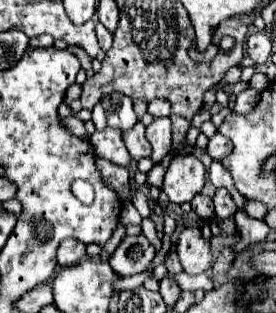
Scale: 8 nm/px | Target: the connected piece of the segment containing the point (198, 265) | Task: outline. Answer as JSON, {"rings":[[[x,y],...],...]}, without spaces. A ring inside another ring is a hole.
{"rings":[[[190,227],[180,233],[176,243],[176,253],[180,257],[184,273],[188,275],[202,275],[212,265],[210,245],[202,239],[198,227]]]}

